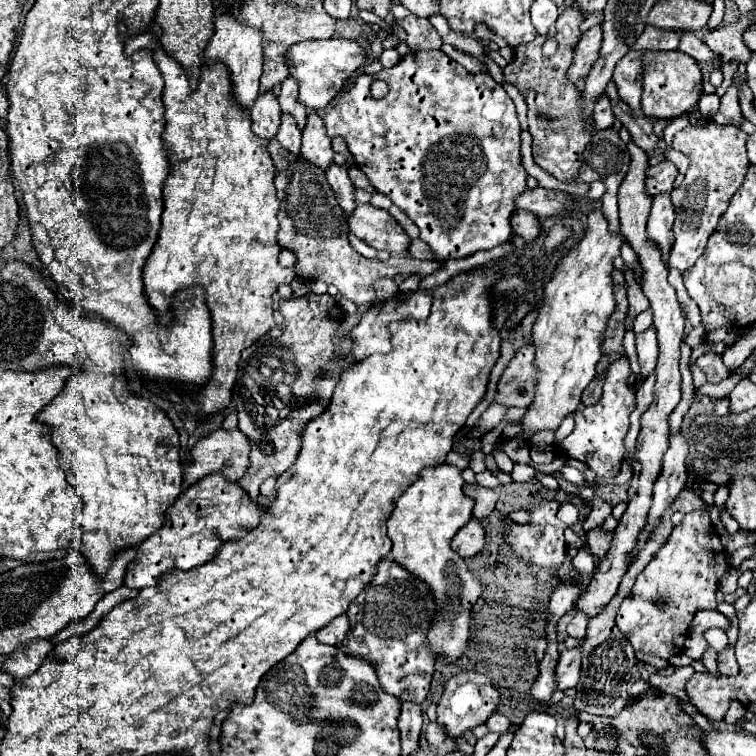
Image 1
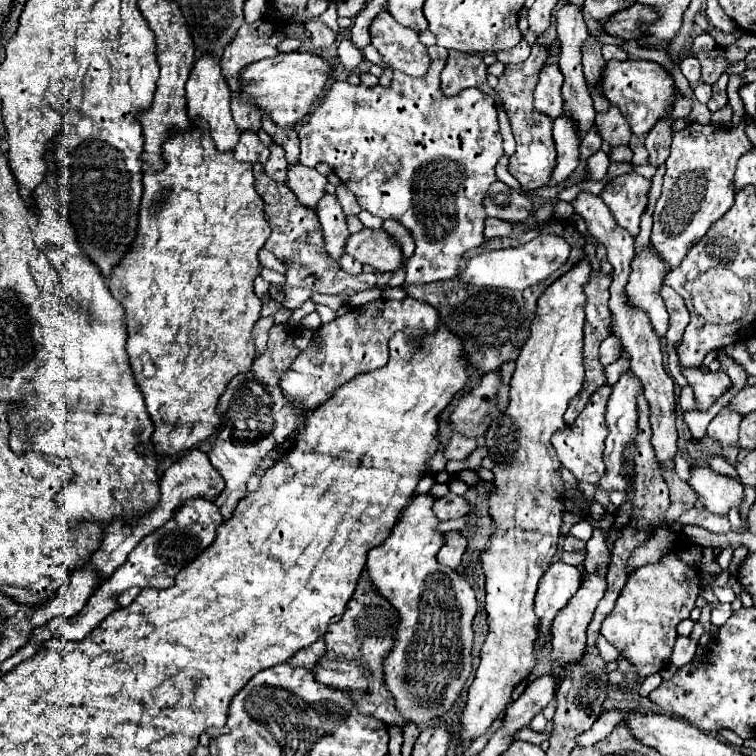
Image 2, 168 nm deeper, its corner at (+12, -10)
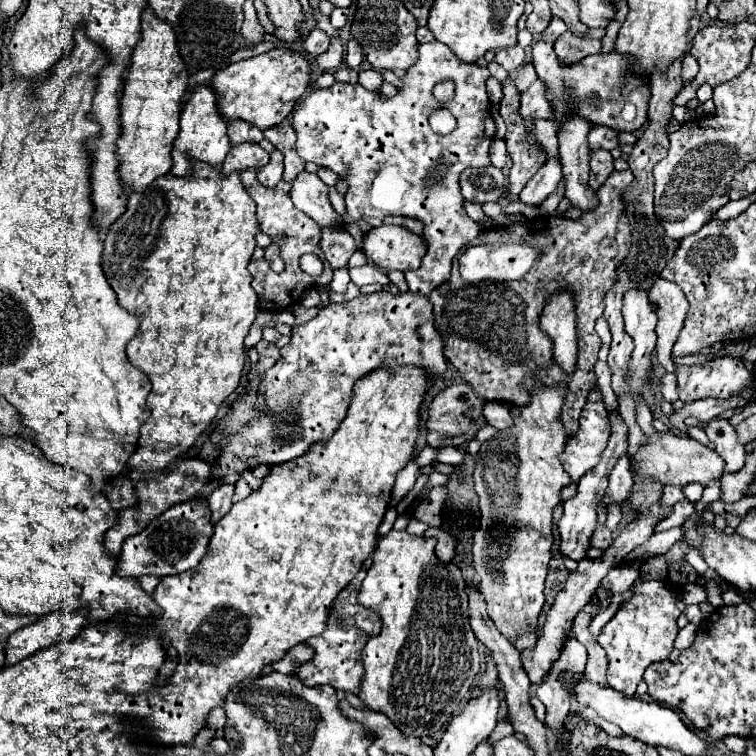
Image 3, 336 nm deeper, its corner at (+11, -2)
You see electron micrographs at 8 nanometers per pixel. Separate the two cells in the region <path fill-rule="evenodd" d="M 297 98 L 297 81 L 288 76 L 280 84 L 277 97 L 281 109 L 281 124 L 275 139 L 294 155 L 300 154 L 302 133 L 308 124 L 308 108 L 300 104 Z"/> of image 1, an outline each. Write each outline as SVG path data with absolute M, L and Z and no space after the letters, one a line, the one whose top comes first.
M287 77L280 84L280 93L277 97L280 105L281 114L289 114L296 120L296 125L299 126L300 131L303 131L305 125L308 124L308 108L297 101L298 98L298 84L292 77Z
M281 114L281 124L275 139L286 151L294 155L300 154L302 133L292 115Z

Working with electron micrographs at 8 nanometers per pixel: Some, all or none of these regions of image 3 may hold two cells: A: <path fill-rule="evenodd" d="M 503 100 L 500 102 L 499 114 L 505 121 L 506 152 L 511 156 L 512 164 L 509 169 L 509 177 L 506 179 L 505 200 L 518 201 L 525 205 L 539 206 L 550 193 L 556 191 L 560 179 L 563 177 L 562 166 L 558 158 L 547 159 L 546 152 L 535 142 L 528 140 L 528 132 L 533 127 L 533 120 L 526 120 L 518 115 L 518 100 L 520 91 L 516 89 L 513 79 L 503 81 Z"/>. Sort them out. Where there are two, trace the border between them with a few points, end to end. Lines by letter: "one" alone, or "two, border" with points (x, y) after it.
A: two, border (548, 159), (522, 187), (518, 194), (518, 199)

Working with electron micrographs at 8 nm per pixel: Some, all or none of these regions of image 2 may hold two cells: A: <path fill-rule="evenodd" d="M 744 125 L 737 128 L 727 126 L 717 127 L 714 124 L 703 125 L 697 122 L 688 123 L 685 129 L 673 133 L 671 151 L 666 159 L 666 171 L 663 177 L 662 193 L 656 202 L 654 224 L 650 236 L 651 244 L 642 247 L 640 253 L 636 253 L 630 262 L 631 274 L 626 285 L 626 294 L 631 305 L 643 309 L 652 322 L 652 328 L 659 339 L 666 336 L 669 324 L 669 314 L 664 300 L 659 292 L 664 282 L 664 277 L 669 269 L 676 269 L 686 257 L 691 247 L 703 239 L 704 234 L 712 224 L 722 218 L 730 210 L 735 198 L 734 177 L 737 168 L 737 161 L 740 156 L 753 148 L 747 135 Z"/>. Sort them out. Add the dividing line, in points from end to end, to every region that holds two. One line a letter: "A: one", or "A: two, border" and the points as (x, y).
A: two, border (651, 243), (660, 256), (669, 268)

